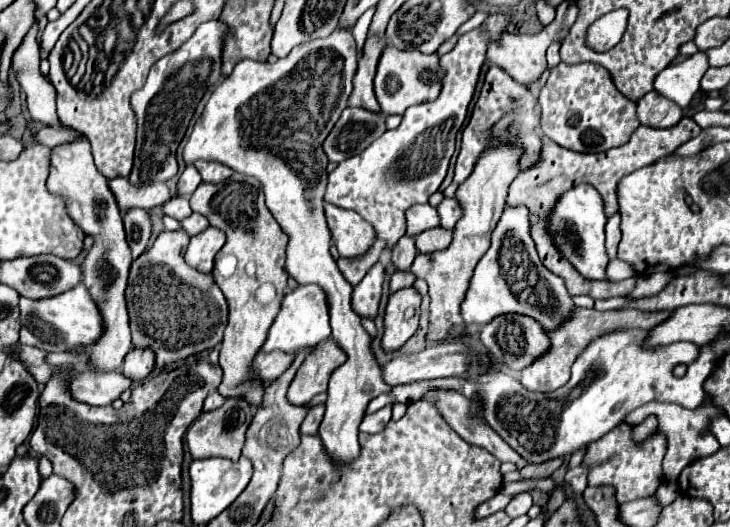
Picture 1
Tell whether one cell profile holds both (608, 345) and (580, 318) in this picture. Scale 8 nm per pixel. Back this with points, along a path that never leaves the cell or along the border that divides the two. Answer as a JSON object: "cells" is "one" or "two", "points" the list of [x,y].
{"cells":"two","points":[[543,393],[554,392],[567,384],[570,380],[575,360],[597,338],[621,330],[641,329],[649,331]]}

